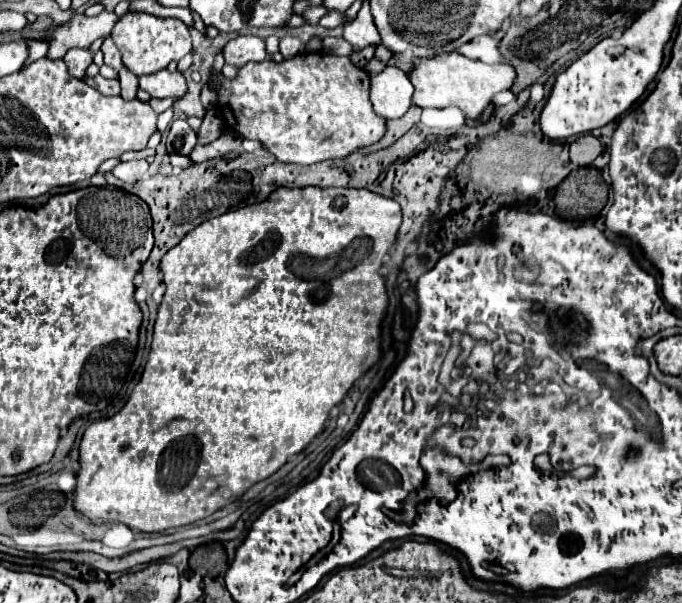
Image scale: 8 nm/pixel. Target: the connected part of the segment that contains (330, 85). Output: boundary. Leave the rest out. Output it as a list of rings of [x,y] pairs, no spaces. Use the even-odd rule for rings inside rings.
[[[299,54],[281,62],[265,58],[239,68],[239,74],[233,80],[211,70],[207,84],[215,90],[217,110],[223,114],[227,124],[239,132],[239,136],[259,140],[263,148],[281,162],[315,164],[343,158],[359,148],[379,142],[387,132],[385,118],[373,112],[373,104],[369,100],[369,74],[345,56]]]

